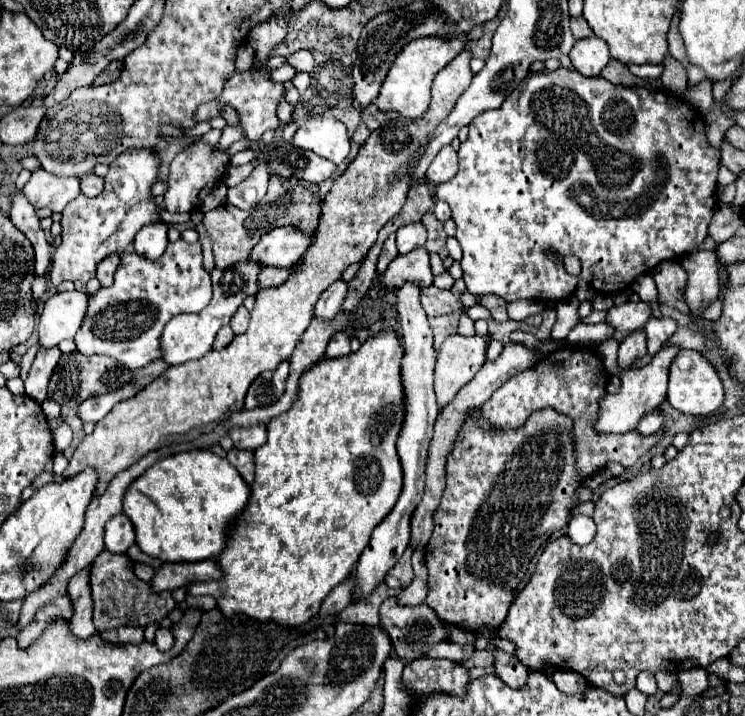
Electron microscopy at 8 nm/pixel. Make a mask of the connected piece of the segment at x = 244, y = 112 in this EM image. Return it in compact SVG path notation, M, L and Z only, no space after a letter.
M262 66L262 68L252 68L252 70L242 72L242 74L238 74L238 72L232 74L232 78L230 78L230 80L226 82L226 86L224 86L222 96L220 96L218 100L208 102L208 104L204 104L204 106L198 108L196 120L198 120L198 122L202 122L202 120L208 122L210 118L214 118L214 116L220 114L220 104L222 104L222 102L228 102L228 104L232 104L232 106L238 110L238 114L240 114L240 124L242 124L244 130L246 130L246 138L248 138L248 140L260 140L260 136L262 136L266 130L274 130L274 128L280 126L280 122L278 122L278 118L276 118L276 108L278 108L278 102L280 102L280 98L282 98L282 94L284 94L284 86L278 84L278 82L270 82L270 80L268 80L268 74L270 74L270 70L268 70L266 66Z

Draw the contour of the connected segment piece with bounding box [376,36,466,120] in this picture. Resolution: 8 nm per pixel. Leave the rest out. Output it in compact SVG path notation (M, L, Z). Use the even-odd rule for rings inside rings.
M428 36L428 38L420 38L420 40L412 40L410 44L406 44L400 54L396 56L396 60L392 62L380 94L376 98L376 106L382 112L398 112L404 118L422 118L424 108L428 108L430 104L430 84L434 80L434 76L450 62L454 60L466 46L466 36L454 36L450 40L442 40L436 36Z

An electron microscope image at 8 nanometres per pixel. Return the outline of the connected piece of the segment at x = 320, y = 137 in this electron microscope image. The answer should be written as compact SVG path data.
M310 118L298 128L292 144L312 150L334 164L340 164L350 152L346 126L334 118Z

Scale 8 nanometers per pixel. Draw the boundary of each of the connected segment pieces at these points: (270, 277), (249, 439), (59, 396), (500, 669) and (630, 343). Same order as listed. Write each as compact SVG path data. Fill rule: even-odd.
M262 268L262 272L260 272L260 278L258 278L258 282L260 282L260 288L272 288L272 286L280 286L280 284L284 284L284 280L288 280L288 276L290 276L290 272L292 272L294 268Z
M254 424L254 426L244 426L244 428L232 428L228 430L228 436L232 438L236 448L242 450L256 450L266 442L266 426L264 424Z
M80 352L62 354L62 358L56 364L56 370L50 378L48 398L58 402L60 406L78 408L78 404L90 396L120 390L124 384L128 384L132 380L132 376L134 376L134 372L130 368L126 368L124 364L120 364L108 356L80 356Z
M496 648L494 668L496 668L496 676L510 688L524 688L526 678L528 678L528 668L518 658L504 652L502 648Z
M638 330L620 342L620 348L618 348L620 370L630 370L634 362L642 356L646 356L646 338L644 338L644 330Z

